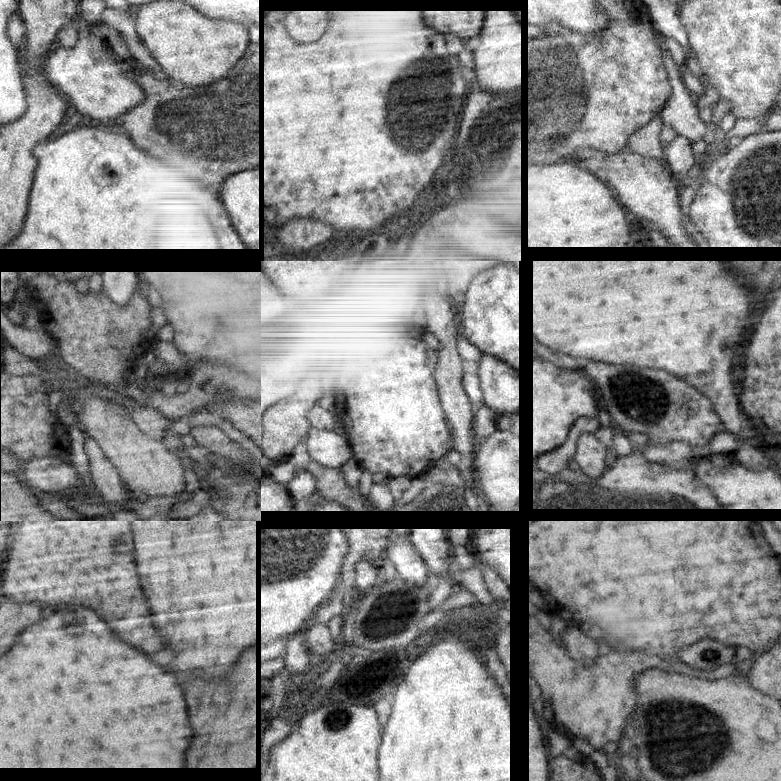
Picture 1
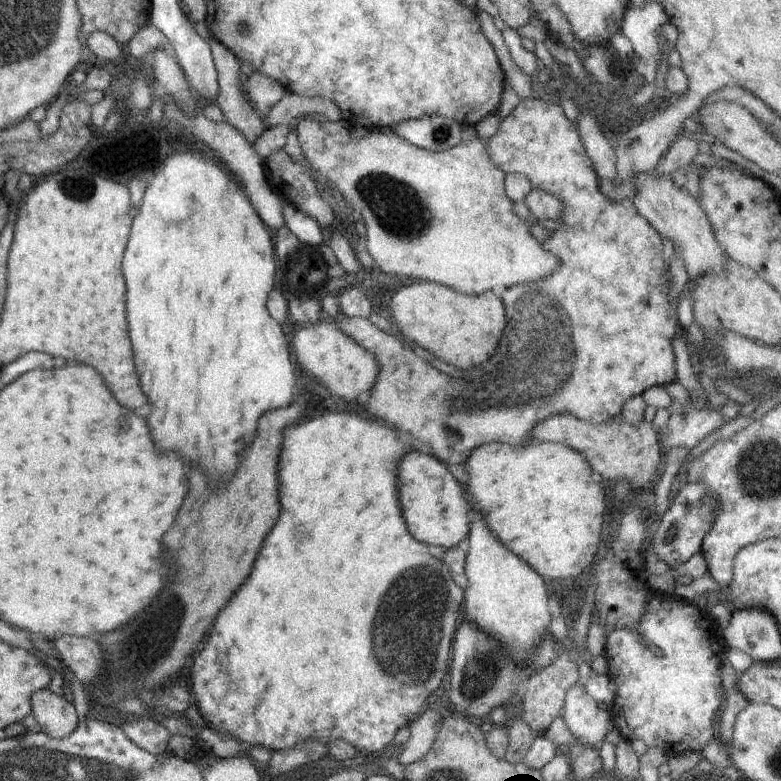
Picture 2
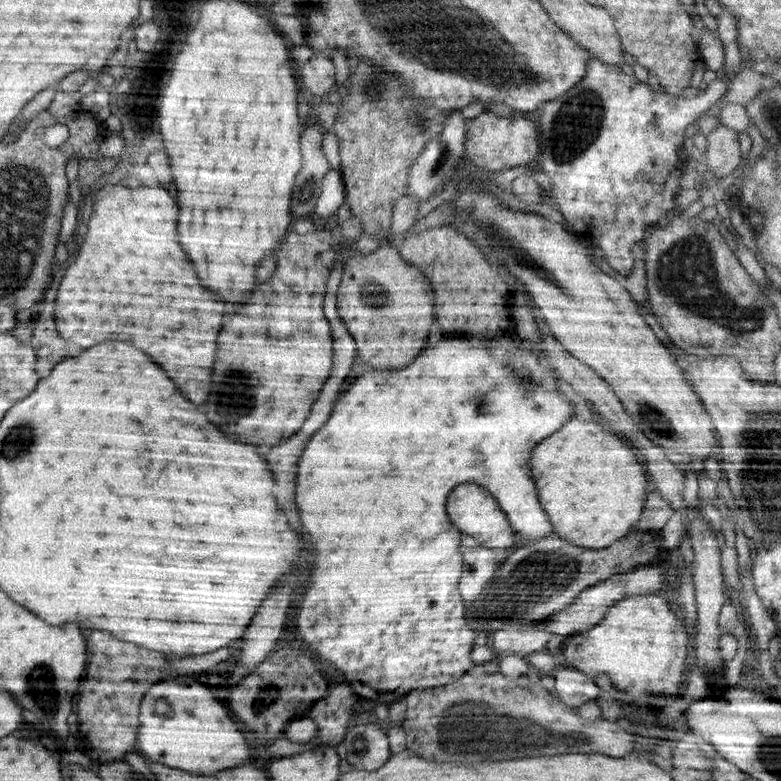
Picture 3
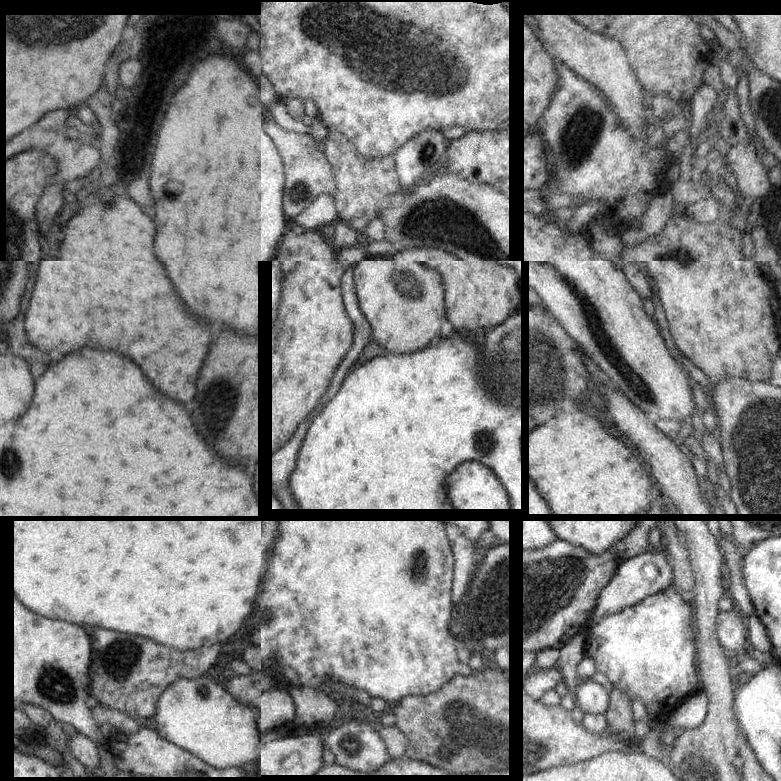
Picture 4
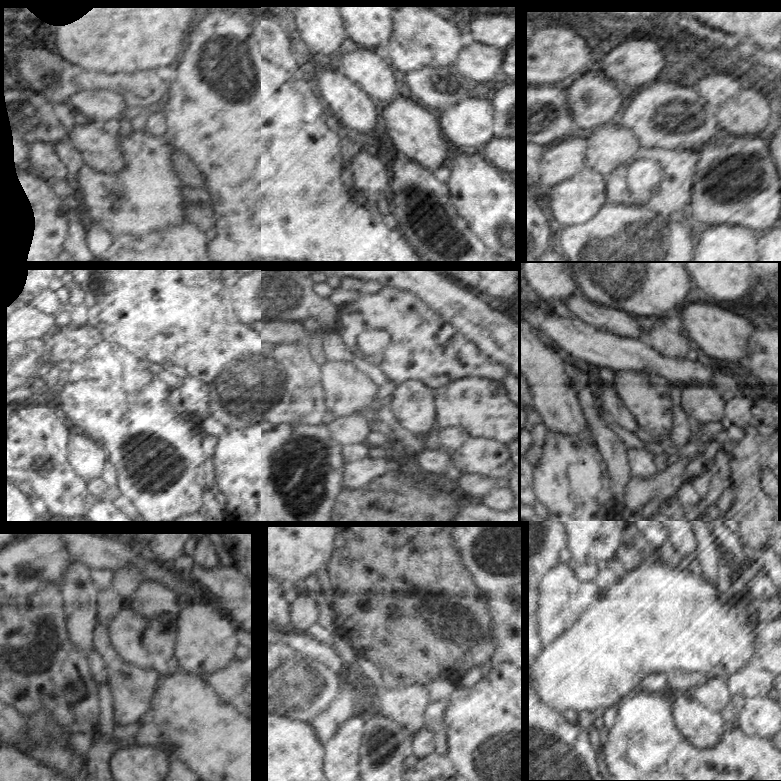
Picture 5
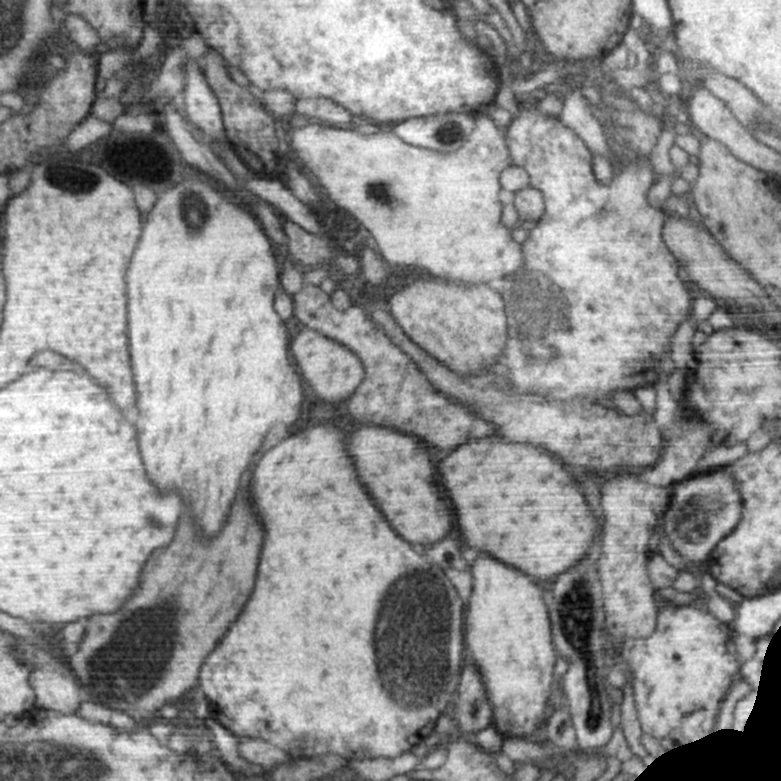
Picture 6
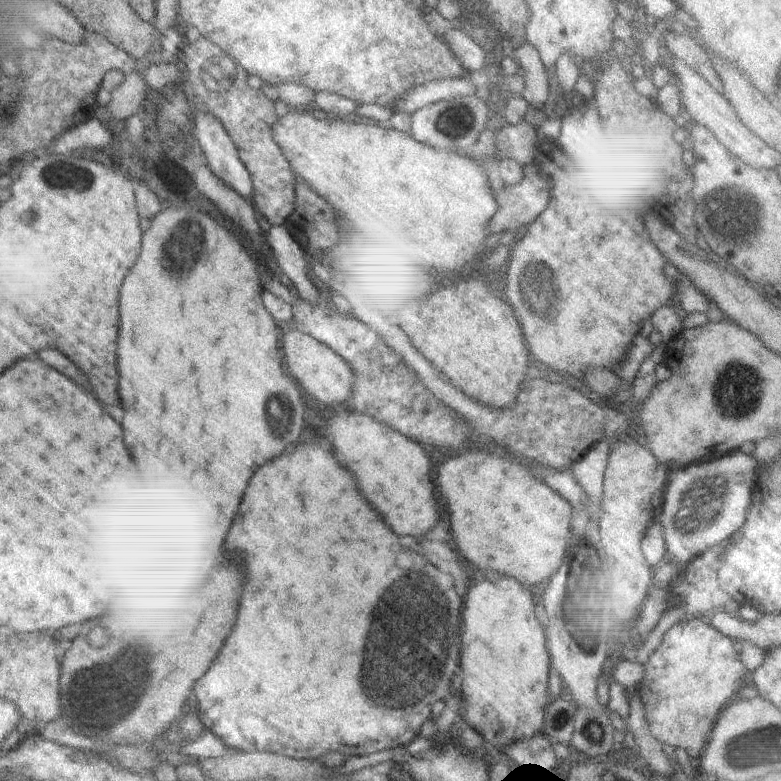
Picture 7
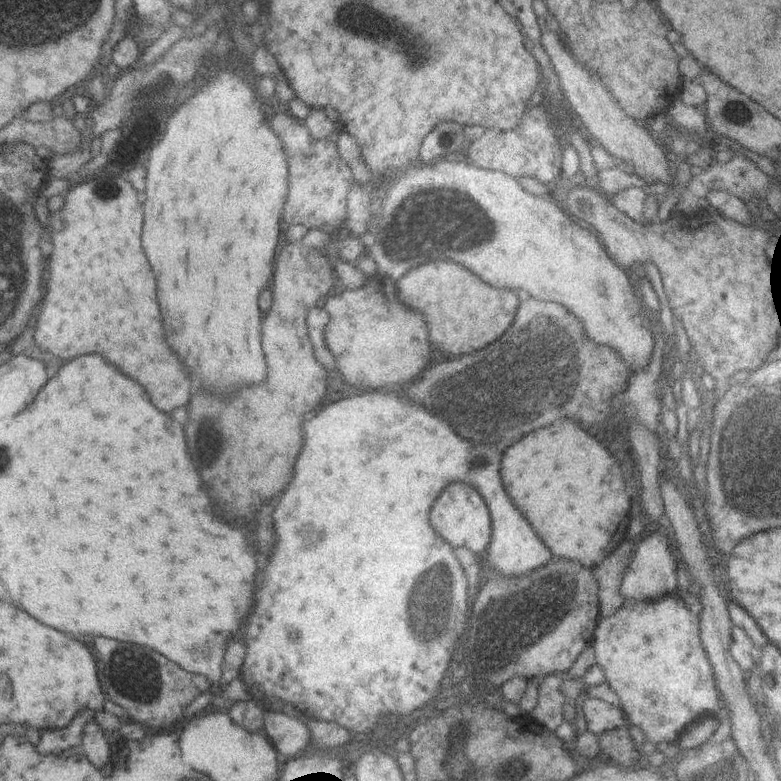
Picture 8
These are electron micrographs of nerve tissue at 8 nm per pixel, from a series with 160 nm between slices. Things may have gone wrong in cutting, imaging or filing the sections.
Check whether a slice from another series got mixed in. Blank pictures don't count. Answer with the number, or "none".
5

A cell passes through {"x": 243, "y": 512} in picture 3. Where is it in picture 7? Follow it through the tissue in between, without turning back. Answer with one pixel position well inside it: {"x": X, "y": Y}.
{"x": 49, "y": 512}

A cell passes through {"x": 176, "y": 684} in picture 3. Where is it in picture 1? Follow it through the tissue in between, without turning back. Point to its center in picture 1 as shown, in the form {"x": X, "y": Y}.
{"x": 760, "y": 500}

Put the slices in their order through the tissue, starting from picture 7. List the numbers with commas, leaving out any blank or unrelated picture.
7, 6, 2, 1, 8, 4, 3

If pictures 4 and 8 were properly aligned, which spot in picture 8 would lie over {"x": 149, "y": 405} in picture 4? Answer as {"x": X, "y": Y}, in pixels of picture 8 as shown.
{"x": 150, "y": 412}

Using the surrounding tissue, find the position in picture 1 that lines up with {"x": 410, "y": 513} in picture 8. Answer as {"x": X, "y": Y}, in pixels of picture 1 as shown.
{"x": 145, "y": 236}

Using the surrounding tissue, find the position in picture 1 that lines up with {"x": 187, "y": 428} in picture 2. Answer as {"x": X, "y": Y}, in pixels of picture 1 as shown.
{"x": 182, "y": 675}

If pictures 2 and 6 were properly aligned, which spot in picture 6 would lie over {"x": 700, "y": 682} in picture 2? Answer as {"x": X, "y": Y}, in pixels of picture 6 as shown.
{"x": 702, "y": 674}

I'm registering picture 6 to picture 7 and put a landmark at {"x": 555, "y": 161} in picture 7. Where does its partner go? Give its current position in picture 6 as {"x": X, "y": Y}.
{"x": 559, "y": 162}

